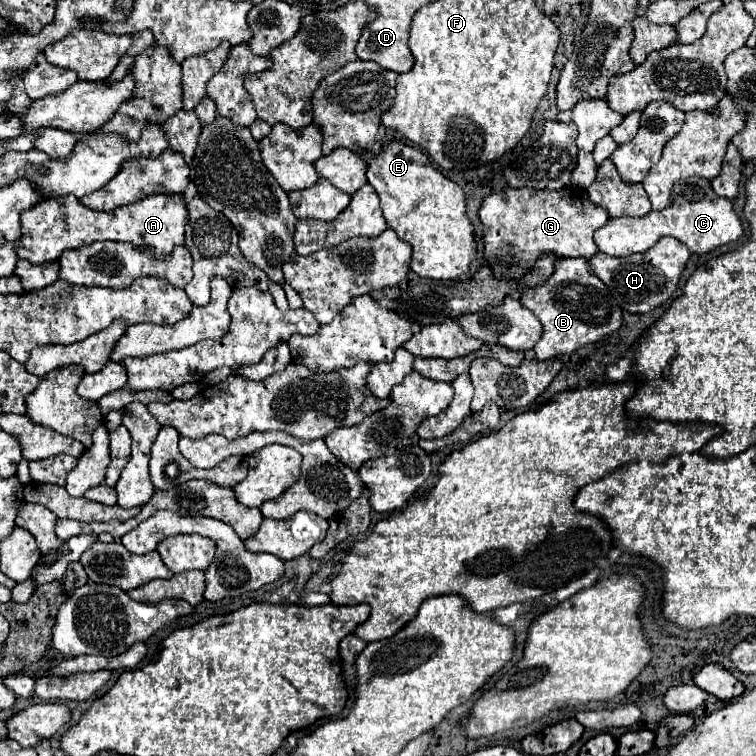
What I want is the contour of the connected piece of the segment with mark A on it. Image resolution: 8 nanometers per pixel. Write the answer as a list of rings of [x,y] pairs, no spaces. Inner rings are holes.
[[[161,193],[141,199],[137,203],[115,209],[113,213],[93,211],[73,195],[41,201],[37,207],[21,213],[21,237],[15,241],[15,253],[19,259],[27,259],[33,265],[59,259],[65,249],[79,249],[93,241],[131,241],[139,247],[153,247],[155,255],[171,253],[175,245],[185,241],[185,225],[189,223],[189,211],[183,193]]]

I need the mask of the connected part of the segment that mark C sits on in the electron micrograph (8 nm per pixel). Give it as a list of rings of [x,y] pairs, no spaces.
[[[689,177],[689,181],[677,181],[677,185],[673,185],[671,205],[665,211],[651,211],[637,219],[609,219],[607,225],[595,233],[595,243],[605,255],[625,257],[645,253],[657,239],[665,235],[679,239],[691,253],[707,253],[719,245],[737,241],[743,235],[743,225],[735,215],[731,201],[717,195],[711,187],[711,181],[705,181],[703,177]]]

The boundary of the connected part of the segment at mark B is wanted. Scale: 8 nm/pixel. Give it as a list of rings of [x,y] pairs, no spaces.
[[[581,257],[557,261],[555,271],[547,283],[523,291],[521,305],[529,309],[543,325],[543,335],[535,345],[535,355],[539,361],[559,357],[563,353],[573,353],[583,345],[599,341],[621,327],[621,307],[605,283],[589,273],[587,259]]]

